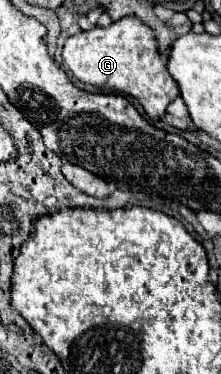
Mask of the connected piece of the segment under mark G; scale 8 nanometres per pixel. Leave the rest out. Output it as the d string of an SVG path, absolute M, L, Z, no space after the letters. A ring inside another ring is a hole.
M124 16L110 26L94 26L72 34L62 50L62 58L70 72L84 84L100 86L100 90L126 92L134 96L150 118L166 114L166 106L180 94L176 80L168 74L154 40L154 30L140 18Z

